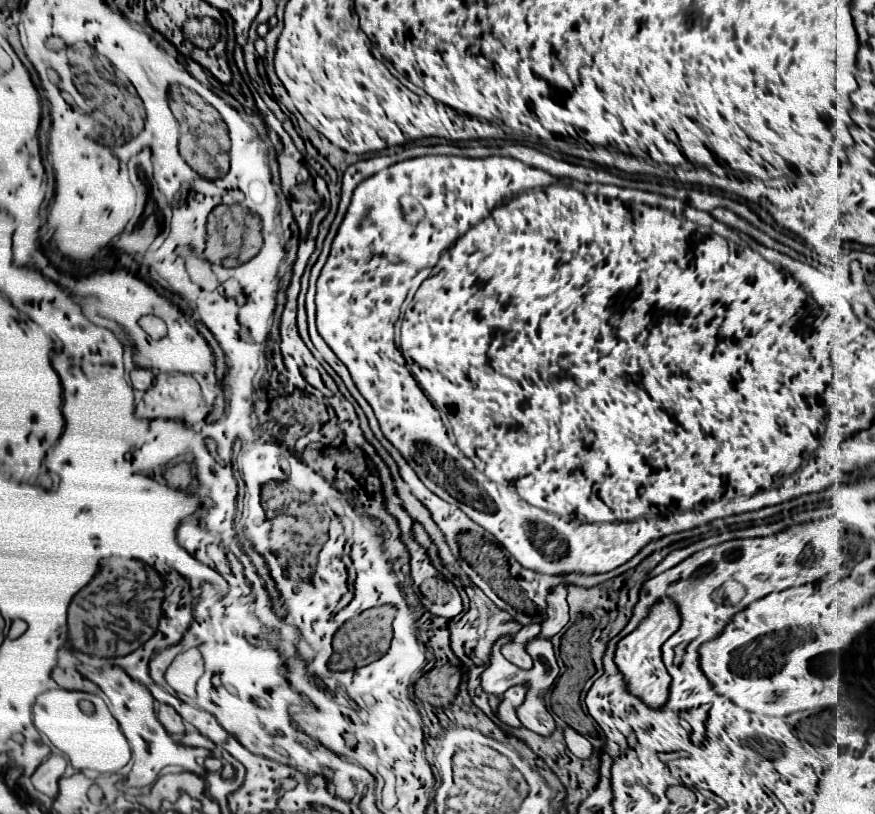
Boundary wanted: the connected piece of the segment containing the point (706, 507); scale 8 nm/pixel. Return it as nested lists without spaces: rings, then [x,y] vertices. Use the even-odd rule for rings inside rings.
[[[504,156],[410,158],[380,170],[376,176],[370,176],[356,188],[348,214],[332,242],[332,252],[328,256],[328,262],[324,264],[318,278],[316,328],[320,336],[326,340],[326,344],[332,348],[332,352],[346,364],[356,388],[372,406],[384,436],[400,450],[400,454],[414,468],[418,478],[436,496],[440,496],[442,500],[450,504],[454,502],[470,520],[474,520],[484,530],[488,530],[524,568],[532,572],[548,574],[548,576],[606,574],[626,564],[628,560],[632,560],[646,544],[650,544],[652,540],[658,540],[660,536],[704,526],[716,518],[744,514],[744,512],[760,510],[766,506],[776,506],[776,504],[800,498],[804,494],[812,494],[812,492],[796,492],[794,496],[794,490],[800,490],[804,486],[802,482],[808,482],[800,474],[818,474],[818,470],[812,470],[816,464],[812,460],[814,458],[812,454],[818,450],[822,436],[826,432],[826,412],[822,402],[822,392],[828,380],[832,378],[830,338],[826,332],[826,328],[832,330],[832,324],[830,324],[830,318],[824,320],[824,310],[828,316],[832,316],[832,314],[840,314],[838,310],[850,304],[850,298],[852,298],[850,278],[848,274],[832,276],[832,274],[820,272],[820,280],[824,280],[824,284],[820,284],[820,300],[812,300],[810,292],[806,292],[800,284],[798,288],[790,286],[790,282],[798,282],[796,274],[786,274],[796,270],[804,272],[806,264],[796,262],[784,254],[780,254],[778,264],[774,264],[760,254],[762,252],[760,244],[754,244],[752,240],[740,234],[736,234],[736,238],[722,236],[720,232],[716,232],[714,224],[716,220],[708,212],[694,210],[692,206],[690,206],[690,218],[688,218],[688,204],[670,196],[610,186],[610,202],[608,202],[608,196],[604,198],[604,194],[600,192],[596,196],[594,184],[580,184],[566,178],[550,180],[548,172],[526,166],[524,162],[514,158],[504,158]],[[406,194],[414,196],[426,210],[424,220],[420,220],[414,226],[404,220],[400,204],[398,204],[400,196],[406,196]],[[420,268],[432,268],[432,274],[416,290],[414,306],[404,312],[402,330],[400,330],[400,350],[398,350],[392,336],[392,322],[400,316],[400,306],[406,298],[408,284]]]

